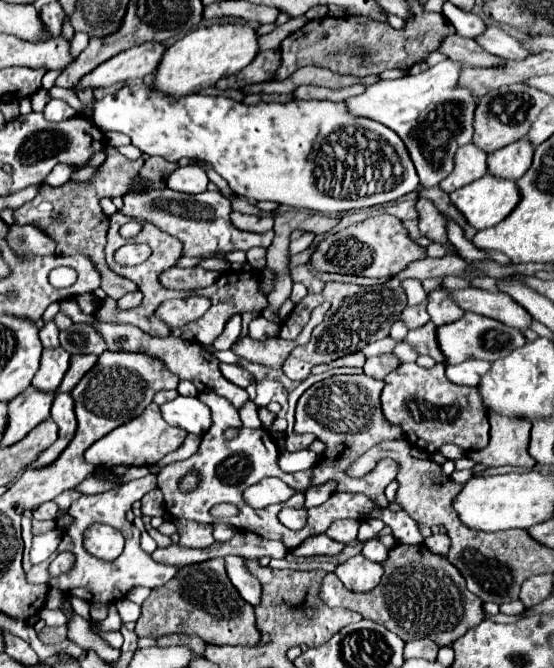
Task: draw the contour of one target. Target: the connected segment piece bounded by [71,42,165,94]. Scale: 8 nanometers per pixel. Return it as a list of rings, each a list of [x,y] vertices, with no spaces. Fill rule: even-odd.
[[[147,42],[135,48],[129,48],[127,52],[121,52],[113,56],[111,60],[99,64],[95,70],[85,74],[71,90],[77,94],[85,88],[103,88],[113,84],[123,84],[133,78],[143,78],[147,74],[153,74],[159,66],[163,44],[159,42]]]

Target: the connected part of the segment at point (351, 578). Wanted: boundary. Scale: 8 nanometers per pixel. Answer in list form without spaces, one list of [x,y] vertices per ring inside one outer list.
[[[357,554],[353,558],[349,558],[347,562],[339,564],[335,568],[337,578],[353,592],[369,592],[371,588],[375,588],[383,576],[383,568],[381,564],[375,564],[371,560],[367,560],[365,556]]]

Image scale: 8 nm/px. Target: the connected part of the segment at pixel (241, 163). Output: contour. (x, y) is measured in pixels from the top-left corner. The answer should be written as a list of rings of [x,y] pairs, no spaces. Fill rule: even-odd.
[[[129,84],[129,86],[123,86],[121,90],[117,90],[115,94],[109,94],[109,96],[95,102],[93,122],[103,132],[117,130],[117,132],[127,134],[131,138],[131,142],[139,150],[143,150],[143,154],[163,156],[169,162],[177,162],[179,158],[207,160],[215,168],[215,172],[227,180],[227,184],[231,186],[231,190],[237,196],[243,196],[251,202],[271,200],[271,202],[277,202],[281,206],[305,208],[305,210],[313,210],[313,212],[319,212],[325,216],[335,216],[335,214],[345,212],[345,210],[369,208],[369,206],[397,200],[397,198],[417,190],[417,186],[419,186],[419,176],[413,168],[413,162],[407,154],[405,144],[399,140],[399,136],[383,124],[377,124],[377,122],[367,120],[367,118],[355,118],[355,116],[347,114],[343,102],[291,100],[287,104],[245,106],[241,102],[235,102],[235,100],[229,100],[223,96],[203,96],[203,94],[183,96],[183,98],[171,102],[169,98],[163,98],[163,94],[157,94],[151,86]],[[347,126],[353,126],[357,130],[361,128],[367,132],[375,132],[396,150],[397,156],[403,164],[403,174],[401,174],[399,184],[395,184],[387,192],[379,192],[379,194],[371,194],[371,196],[363,196],[363,198],[355,198],[355,200],[345,198],[341,194],[343,192],[343,174],[351,172],[351,168],[343,166],[345,158],[343,158],[343,152],[339,150],[339,146],[335,146],[337,144],[335,138]]]

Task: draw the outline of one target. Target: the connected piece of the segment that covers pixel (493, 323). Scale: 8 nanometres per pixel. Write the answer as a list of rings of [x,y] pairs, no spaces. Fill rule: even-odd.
[[[465,312],[463,318],[447,324],[447,326],[437,326],[437,344],[439,344],[441,354],[445,356],[445,364],[459,364],[469,358],[495,362],[497,358],[507,356],[515,348],[521,348],[525,342],[527,340],[523,338],[523,334],[519,330],[509,328],[493,318],[473,314],[473,312]]]

